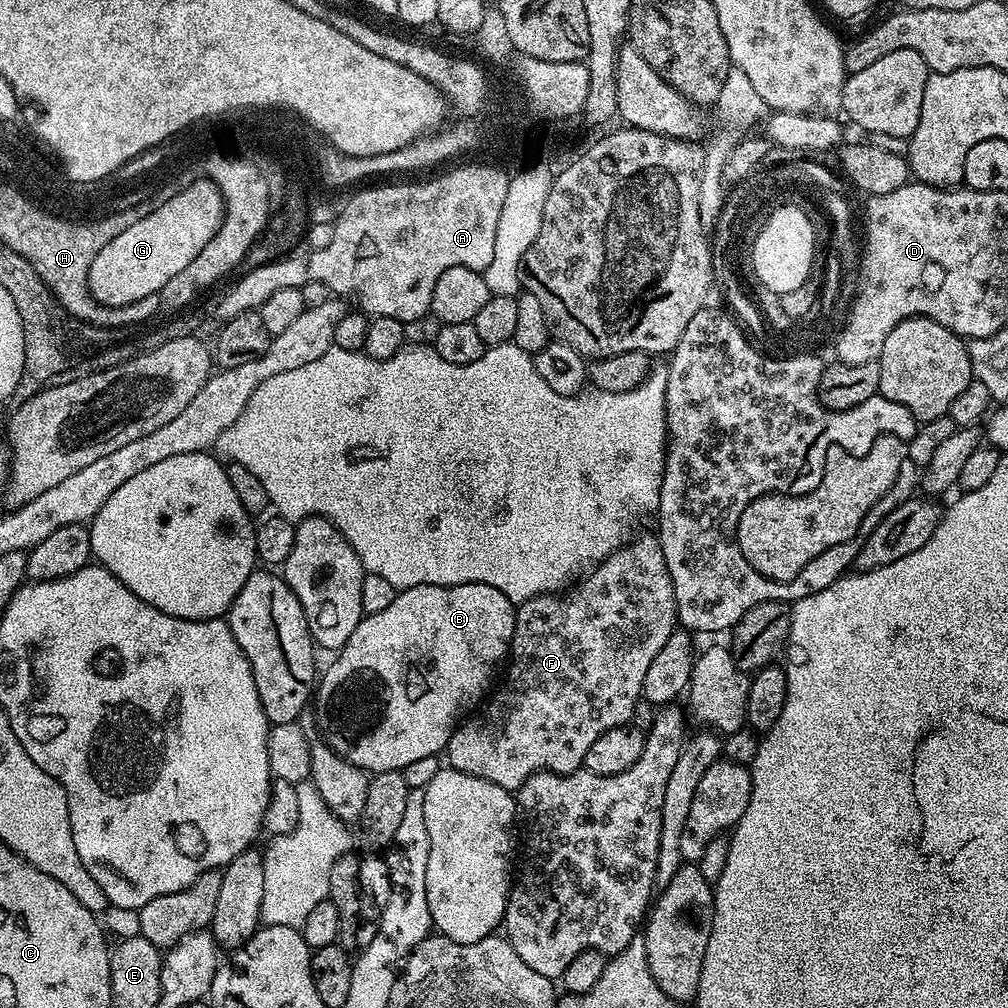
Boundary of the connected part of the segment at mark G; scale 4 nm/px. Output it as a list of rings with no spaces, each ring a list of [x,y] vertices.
[[[194,182],[187,188],[187,190],[182,191],[180,196],[176,196],[169,202],[169,204],[164,204],[159,207],[159,210],[155,214],[148,215],[148,220],[140,221],[140,224],[136,228],[127,228],[124,232],[124,236],[118,237],[112,244],[108,244],[108,249],[105,249],[105,252],[100,253],[100,256],[94,261],[92,270],[91,270],[91,279],[92,279],[92,290],[97,292],[97,296],[100,296],[101,299],[107,299],[109,303],[124,304],[128,300],[137,298],[140,295],[142,298],[146,297],[155,297],[157,294],[164,291],[166,282],[170,282],[170,278],[174,277],[174,274],[180,273],[184,269],[184,264],[188,260],[188,255],[196,253],[196,248],[199,244],[203,244],[204,239],[206,238],[206,227],[208,226],[210,219],[215,215],[217,210],[217,199],[212,192],[210,182]]]

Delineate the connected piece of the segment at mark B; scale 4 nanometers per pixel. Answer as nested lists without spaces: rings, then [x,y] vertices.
[[[419,584],[413,588],[397,591],[394,602],[390,602],[390,606],[386,606],[386,610],[378,610],[378,614],[363,616],[358,622],[358,626],[354,626],[354,634],[350,634],[350,638],[346,638],[343,646],[333,655],[336,657],[333,658],[332,665],[325,672],[323,669],[322,675],[319,677],[318,687],[314,692],[314,711],[324,741],[339,756],[346,758],[346,762],[358,766],[369,774],[399,772],[406,766],[410,766],[410,762],[415,762],[417,758],[440,756],[447,749],[457,724],[461,723],[466,714],[471,713],[489,695],[490,689],[493,687],[492,679],[496,676],[496,667],[500,663],[501,667],[509,659],[516,609],[517,605],[512,604],[510,598],[506,598],[506,594],[502,594],[502,590],[494,590],[494,586],[485,584],[455,584],[454,586]]]

